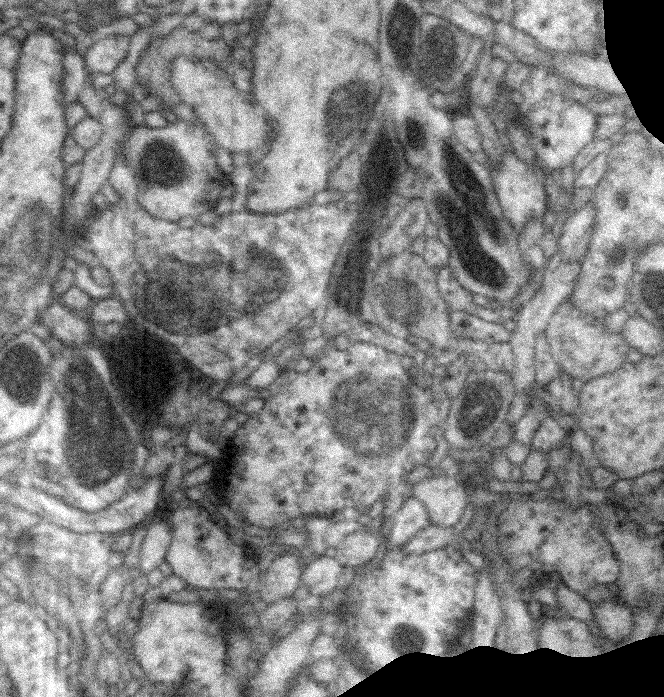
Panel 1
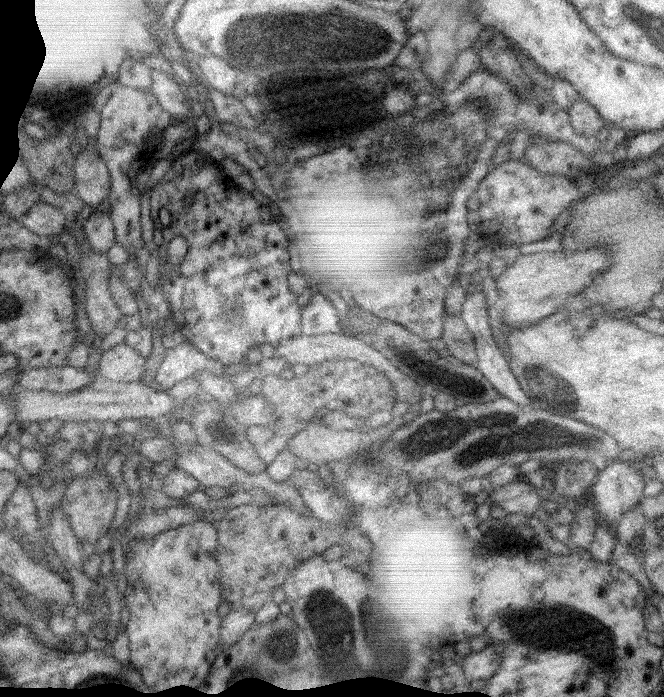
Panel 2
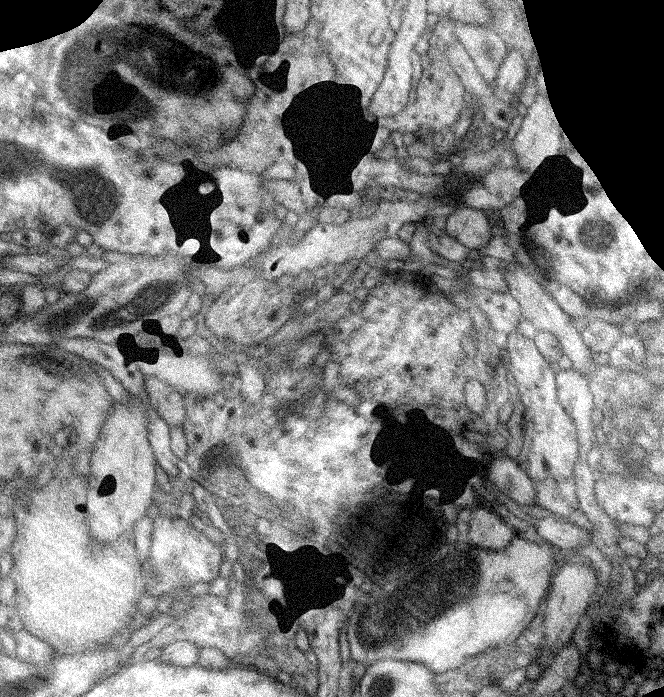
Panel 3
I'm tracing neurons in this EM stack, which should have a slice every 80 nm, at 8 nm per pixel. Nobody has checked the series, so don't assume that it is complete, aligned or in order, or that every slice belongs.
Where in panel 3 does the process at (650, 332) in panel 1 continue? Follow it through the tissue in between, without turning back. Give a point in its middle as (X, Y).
(296, 19)

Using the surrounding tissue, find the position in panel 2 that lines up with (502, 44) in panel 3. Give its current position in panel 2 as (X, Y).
(5, 518)

